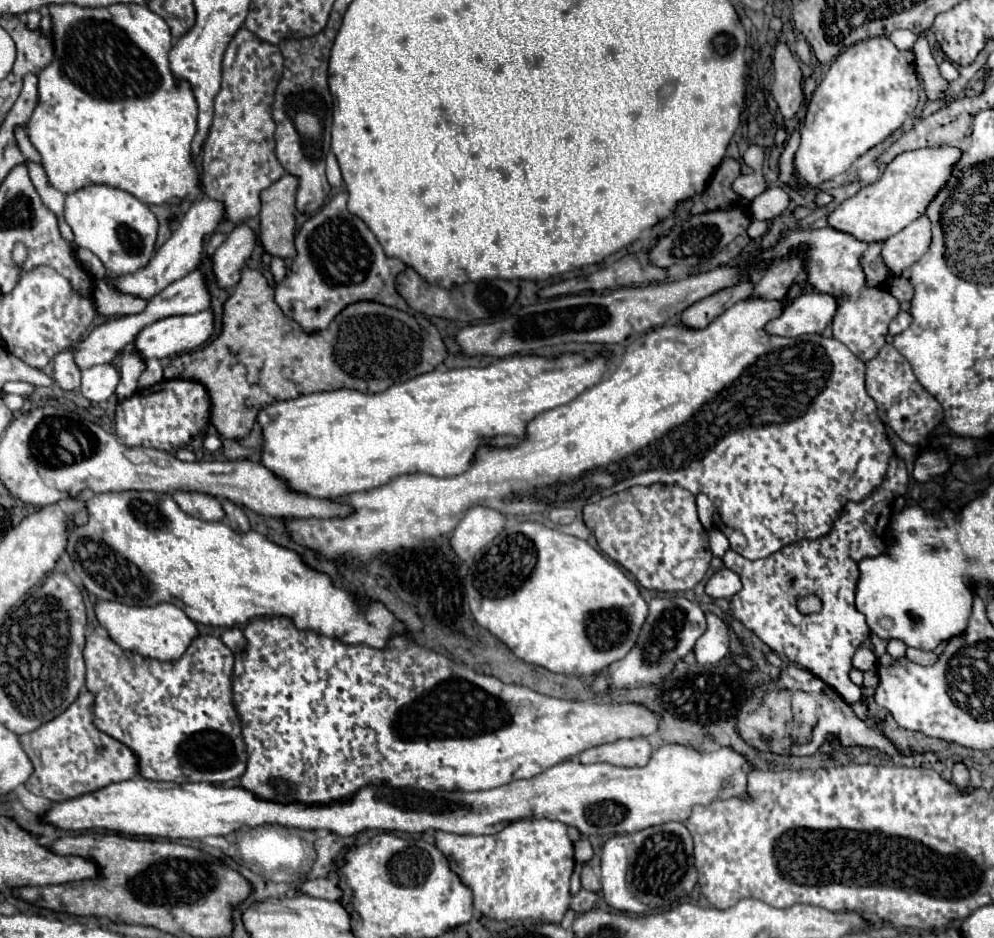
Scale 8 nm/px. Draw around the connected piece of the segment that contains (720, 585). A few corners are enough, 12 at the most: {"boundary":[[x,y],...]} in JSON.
{"boundary":[[727,567],[705,583],[713,599],[733,597],[741,589],[739,575]]}

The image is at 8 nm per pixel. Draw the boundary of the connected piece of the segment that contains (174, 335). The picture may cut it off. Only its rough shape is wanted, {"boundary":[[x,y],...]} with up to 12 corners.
{"boundary":[[213,313],[155,321],[135,339],[137,389],[163,381],[159,361],[203,345]]}

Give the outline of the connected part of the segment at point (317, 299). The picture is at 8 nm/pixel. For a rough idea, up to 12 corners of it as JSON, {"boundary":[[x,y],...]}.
{"boundary":[[337,193],[301,225],[275,303],[305,331],[357,301],[409,309],[405,269]]}

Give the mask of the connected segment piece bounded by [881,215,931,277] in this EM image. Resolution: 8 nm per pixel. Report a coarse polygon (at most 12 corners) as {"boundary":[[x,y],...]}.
{"boundary":[[923,215],[883,243],[885,267],[903,275],[931,243]]}

